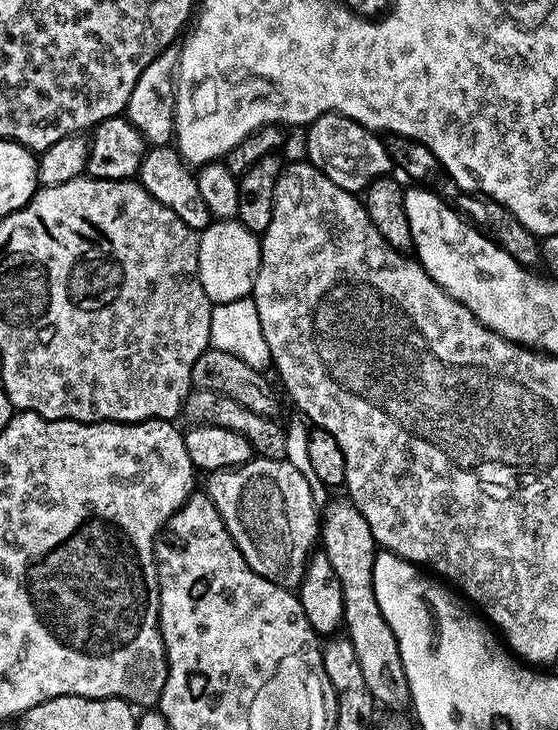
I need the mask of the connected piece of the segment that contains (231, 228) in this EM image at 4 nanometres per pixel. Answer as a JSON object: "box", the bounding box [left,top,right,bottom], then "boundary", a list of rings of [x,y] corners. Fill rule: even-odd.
{"box":[198,219,260,305],"boundary":[[[213,219],[209,226],[199,233],[198,274],[202,278],[202,290],[213,305],[246,299],[252,295],[254,278],[260,265],[260,241],[239,219]]]}

